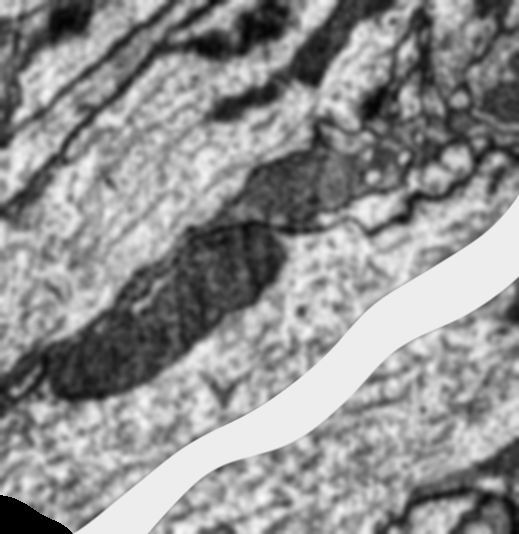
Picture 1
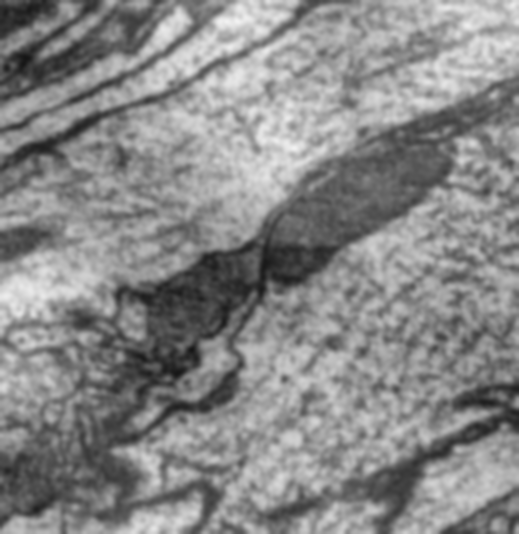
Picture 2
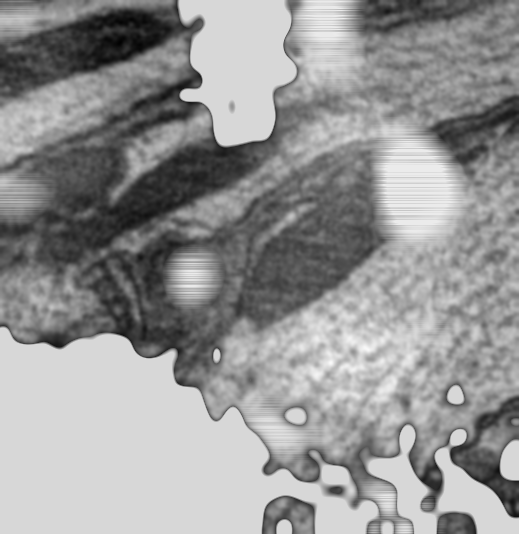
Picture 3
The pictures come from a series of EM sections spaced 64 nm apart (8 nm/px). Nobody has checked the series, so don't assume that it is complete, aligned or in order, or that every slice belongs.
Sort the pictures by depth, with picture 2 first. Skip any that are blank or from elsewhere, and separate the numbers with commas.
2, 1, 3

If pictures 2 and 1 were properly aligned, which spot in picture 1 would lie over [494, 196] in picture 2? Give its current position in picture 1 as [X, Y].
[73, 447]

